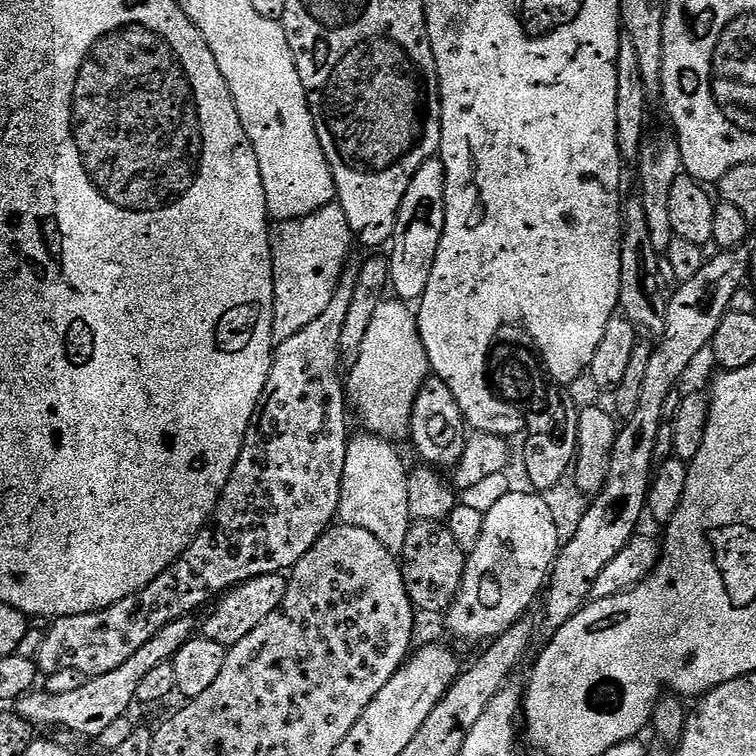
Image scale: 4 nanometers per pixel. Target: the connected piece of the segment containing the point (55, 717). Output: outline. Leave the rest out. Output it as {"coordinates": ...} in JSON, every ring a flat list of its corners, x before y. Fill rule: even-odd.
{"coordinates":[[185,618,162,626,162,630,158,630,158,634,154,634,154,638,150,638,150,642,146,642,146,646,138,650,138,654,126,658,126,662,122,662,118,670,110,670,105,676,91,677,84,689,73,692,33,690,21,696,14,704,15,715,29,726,41,724,44,728,69,728,80,736,100,736,103,732,110,731,127,714,128,707,134,704,139,683,146,677,147,672,158,664,169,663,184,643,193,639,192,622]]}

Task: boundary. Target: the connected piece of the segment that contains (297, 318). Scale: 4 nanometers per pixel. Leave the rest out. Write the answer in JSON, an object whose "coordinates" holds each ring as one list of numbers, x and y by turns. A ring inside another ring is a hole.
{"coordinates":[[333,202,322,206,309,216,299,216,296,220,286,220,277,223,271,229,272,242,272,281,274,282,274,318,272,319,272,339,277,345,286,342,294,334,298,334,318,318,335,294,340,276,344,272,345,264,353,255,354,237,350,226,346,222,346,214,339,203]]}

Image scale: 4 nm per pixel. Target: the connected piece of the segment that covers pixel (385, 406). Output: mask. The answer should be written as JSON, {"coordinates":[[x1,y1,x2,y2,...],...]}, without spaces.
{"coordinates":[[400,302,381,304,374,314,374,322,370,322,370,330,366,330,366,342,360,347,366,358,364,362,354,362,358,372,353,372,354,380,346,380,346,384,354,384,354,396,366,398,366,406,358,409,359,415,364,417,363,427,385,438,396,438,399,432,408,432,416,392,430,375,418,316,408,308,411,307]]}

